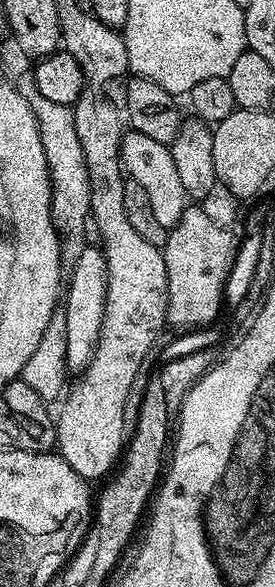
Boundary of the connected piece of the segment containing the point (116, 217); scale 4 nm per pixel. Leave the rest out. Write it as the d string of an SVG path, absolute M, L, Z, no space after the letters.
M103 91L81 92L74 102L72 117L88 171L90 224L95 231L96 228L100 231L98 244L108 267L106 306L92 361L77 379L81 380L67 389L59 405L60 421L54 424L59 455L88 482L99 476L107 477L121 459L126 447L124 407L136 384L136 375L160 327L165 327L168 315L168 279L163 251L150 246L146 238L134 231L134 226L126 219L126 205L122 202L125 181L120 163L122 116L100 92Z

